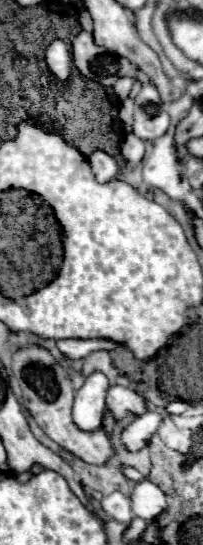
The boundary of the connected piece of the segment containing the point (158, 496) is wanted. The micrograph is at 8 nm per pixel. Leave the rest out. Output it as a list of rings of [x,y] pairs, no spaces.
[[[141,482],[133,488],[131,494],[131,504],[135,516],[143,518],[145,522],[153,522],[167,510],[167,498],[161,488],[157,488],[153,482]]]

